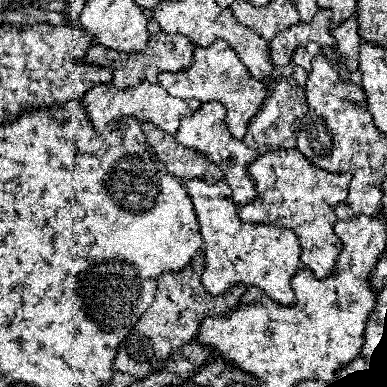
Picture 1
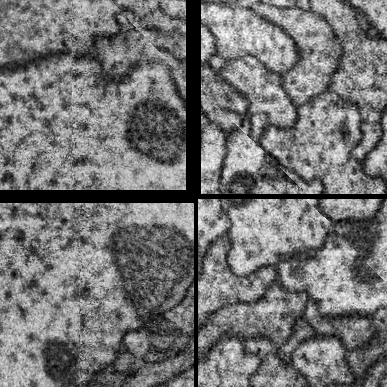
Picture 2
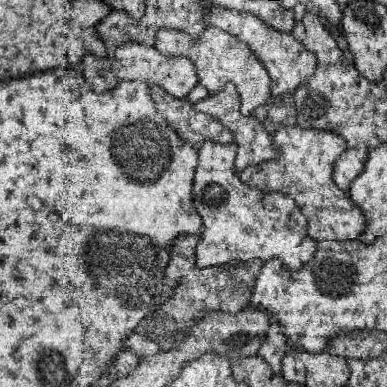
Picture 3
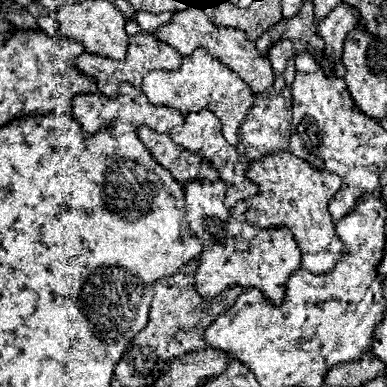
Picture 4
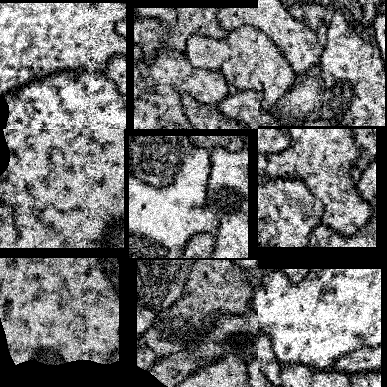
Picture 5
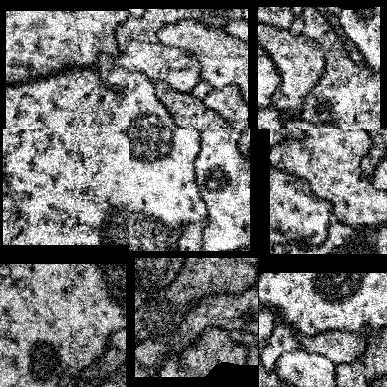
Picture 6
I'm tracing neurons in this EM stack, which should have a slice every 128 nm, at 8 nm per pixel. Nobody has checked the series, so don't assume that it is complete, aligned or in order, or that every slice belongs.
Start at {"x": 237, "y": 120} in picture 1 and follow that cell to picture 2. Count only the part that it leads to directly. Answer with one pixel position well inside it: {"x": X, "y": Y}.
{"x": 240, "y": 32}

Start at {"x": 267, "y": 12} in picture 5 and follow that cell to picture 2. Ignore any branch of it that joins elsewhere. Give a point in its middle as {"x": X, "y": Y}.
{"x": 320, "y": 50}

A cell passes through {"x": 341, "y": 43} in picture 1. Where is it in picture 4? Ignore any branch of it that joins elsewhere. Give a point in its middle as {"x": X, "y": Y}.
{"x": 342, "y": 20}

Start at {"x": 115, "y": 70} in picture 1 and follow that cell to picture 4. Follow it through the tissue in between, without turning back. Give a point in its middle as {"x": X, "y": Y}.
{"x": 145, "y": 55}

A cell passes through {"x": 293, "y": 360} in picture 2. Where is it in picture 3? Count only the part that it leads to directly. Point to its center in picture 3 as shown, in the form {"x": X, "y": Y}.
{"x": 321, "y": 373}

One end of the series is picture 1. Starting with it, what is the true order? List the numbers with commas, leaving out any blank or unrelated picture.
1, 4, 5, 3, 6, 2

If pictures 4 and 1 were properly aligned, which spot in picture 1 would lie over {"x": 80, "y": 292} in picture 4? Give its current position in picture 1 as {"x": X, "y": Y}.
{"x": 86, "y": 272}

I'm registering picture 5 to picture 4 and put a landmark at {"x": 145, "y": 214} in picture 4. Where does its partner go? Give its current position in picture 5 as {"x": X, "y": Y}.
{"x": 164, "y": 192}

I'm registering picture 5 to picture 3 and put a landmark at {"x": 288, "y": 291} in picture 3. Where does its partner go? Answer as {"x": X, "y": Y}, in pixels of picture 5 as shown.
{"x": 292, "y": 291}

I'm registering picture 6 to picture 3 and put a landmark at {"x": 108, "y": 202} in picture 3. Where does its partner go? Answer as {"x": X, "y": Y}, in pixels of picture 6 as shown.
{"x": 119, "y": 188}

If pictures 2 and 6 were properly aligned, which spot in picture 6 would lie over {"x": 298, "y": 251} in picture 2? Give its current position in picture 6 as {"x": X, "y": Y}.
{"x": 297, "y": 233}

